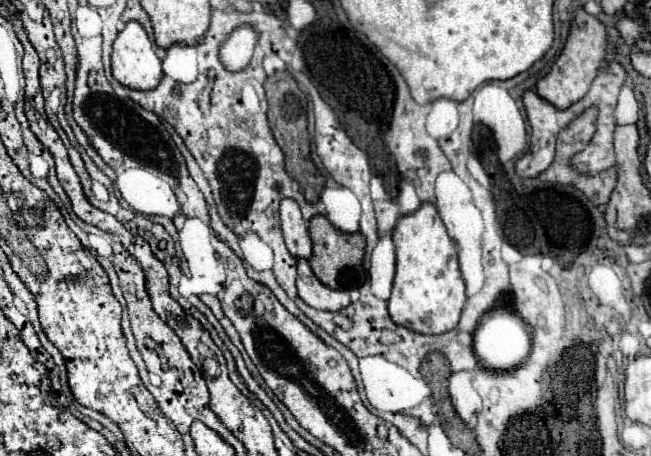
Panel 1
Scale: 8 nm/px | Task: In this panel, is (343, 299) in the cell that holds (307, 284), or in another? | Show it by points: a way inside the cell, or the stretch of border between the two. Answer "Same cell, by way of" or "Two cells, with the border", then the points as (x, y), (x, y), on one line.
Same cell, by way of (325, 298)

